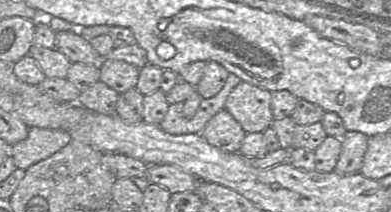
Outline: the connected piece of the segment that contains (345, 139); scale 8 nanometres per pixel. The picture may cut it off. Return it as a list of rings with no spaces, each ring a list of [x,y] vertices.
[[[347,131],[342,137],[341,152],[334,172],[341,176],[357,174],[369,144],[369,137],[357,131]]]

